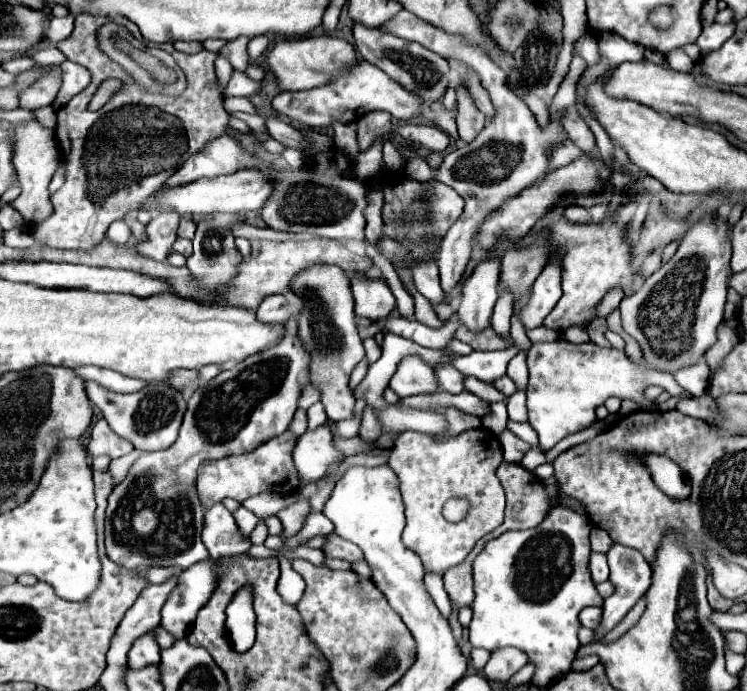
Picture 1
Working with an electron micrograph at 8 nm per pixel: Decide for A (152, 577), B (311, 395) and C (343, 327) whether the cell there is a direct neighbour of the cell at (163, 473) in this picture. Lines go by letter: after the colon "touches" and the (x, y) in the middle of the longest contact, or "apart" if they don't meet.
A: touches (160, 566)
B: touches (299, 395)
C: touches (305, 350)

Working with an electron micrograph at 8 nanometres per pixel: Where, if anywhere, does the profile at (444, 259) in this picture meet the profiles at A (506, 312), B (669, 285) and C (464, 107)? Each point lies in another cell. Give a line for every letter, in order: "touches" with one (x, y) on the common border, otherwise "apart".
A: apart
B: apart
C: touches (477, 135)

